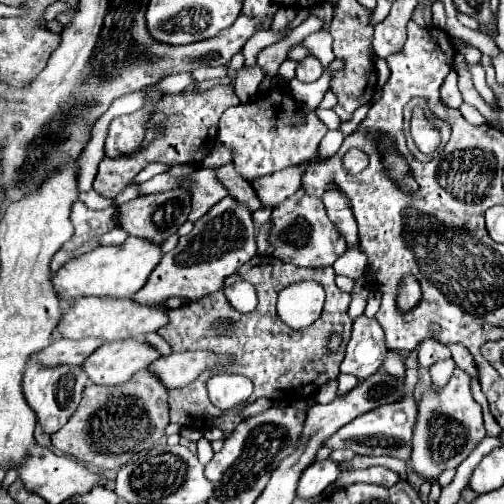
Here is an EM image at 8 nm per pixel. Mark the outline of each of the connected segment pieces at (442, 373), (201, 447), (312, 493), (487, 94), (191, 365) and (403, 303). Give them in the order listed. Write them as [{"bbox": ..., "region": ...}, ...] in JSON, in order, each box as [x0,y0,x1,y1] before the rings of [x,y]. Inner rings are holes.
[{"bbox":[431,359,455,389],"region":[[[451,359],[447,361],[439,361],[431,367],[431,381],[433,381],[433,387],[435,389],[441,389],[447,385],[447,379],[451,379],[451,373],[455,369],[455,363]]]},{"bbox":[197,437,213,465],"region":[[[203,437],[203,439],[199,439],[199,443],[197,443],[197,457],[199,457],[199,461],[203,463],[203,465],[207,465],[211,459],[213,459],[213,449],[211,449],[211,443]]]},{"bbox":[297,459,339,499],"region":[[[325,459],[325,461],[315,461],[311,467],[303,471],[303,477],[299,479],[297,485],[297,497],[301,499],[313,499],[321,495],[339,475],[339,463]]]},{"bbox":[466,62,495,106],"region":[[[466,62],[466,65],[469,72],[471,73],[475,88],[477,89],[481,97],[484,99],[484,101],[489,106],[491,106],[495,100],[495,95],[486,83],[485,70],[483,66],[480,63],[472,65],[468,62]]]},{"bbox":[147,351,227,389],"region":[[[185,351],[185,353],[171,353],[167,357],[159,357],[153,361],[147,371],[153,373],[167,389],[185,387],[195,381],[207,367],[227,365],[227,357],[215,357],[215,353],[203,351]]]},{"bbox":[397,275,421,313],"region":[[[405,275],[399,283],[399,293],[397,293],[397,305],[401,313],[407,313],[411,309],[415,309],[421,301],[421,287],[417,277],[413,275]]]}]

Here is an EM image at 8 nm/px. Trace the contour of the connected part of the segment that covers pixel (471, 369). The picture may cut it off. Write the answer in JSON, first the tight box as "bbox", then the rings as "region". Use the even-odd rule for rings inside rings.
{"bbox":[449,345,477,377],"region":[[[449,345],[449,349],[451,349],[453,361],[457,363],[457,367],[463,367],[471,377],[477,377],[477,373],[475,373],[475,361],[473,361],[471,353],[463,345]]]}

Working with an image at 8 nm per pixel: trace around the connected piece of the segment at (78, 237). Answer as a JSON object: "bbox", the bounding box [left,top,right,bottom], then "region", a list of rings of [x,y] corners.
{"bbox":[51,201,115,273],"region":[[[75,201],[71,207],[71,221],[75,233],[67,241],[67,245],[63,245],[59,253],[55,253],[55,257],[51,259],[51,273],[55,273],[55,269],[63,265],[63,261],[69,261],[71,257],[97,247],[97,239],[115,227],[115,207],[93,211],[85,203]]]}

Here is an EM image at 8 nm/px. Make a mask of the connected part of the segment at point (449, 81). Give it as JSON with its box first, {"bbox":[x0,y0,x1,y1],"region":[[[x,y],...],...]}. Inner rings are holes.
{"bbox":[441,71,463,109],"region":[[[451,71],[441,85],[441,103],[445,107],[453,107],[453,109],[457,109],[463,103],[461,93],[457,89],[457,73],[455,71]]]}

